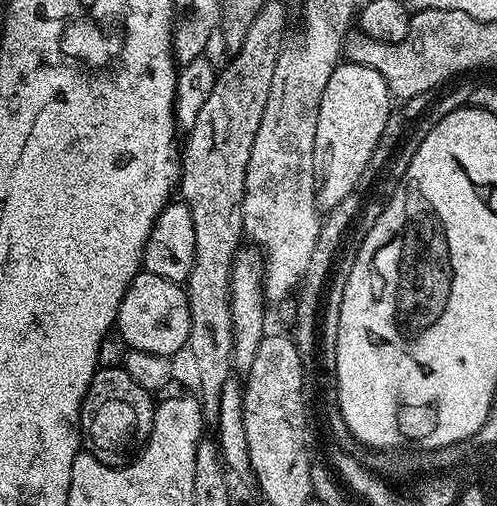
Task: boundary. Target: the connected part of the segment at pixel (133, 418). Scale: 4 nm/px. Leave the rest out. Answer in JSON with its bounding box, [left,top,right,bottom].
[79,367,157,467]

